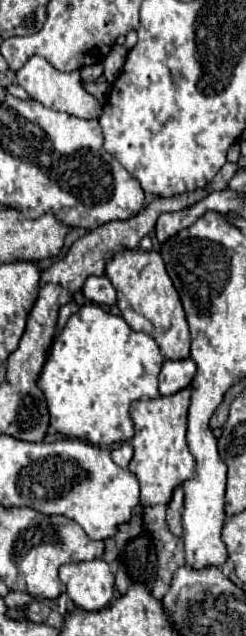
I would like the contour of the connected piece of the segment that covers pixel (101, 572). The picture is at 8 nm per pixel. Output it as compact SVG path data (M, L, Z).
M104 559L62 565L60 579L74 605L86 611L104 609L114 595L114 573Z

